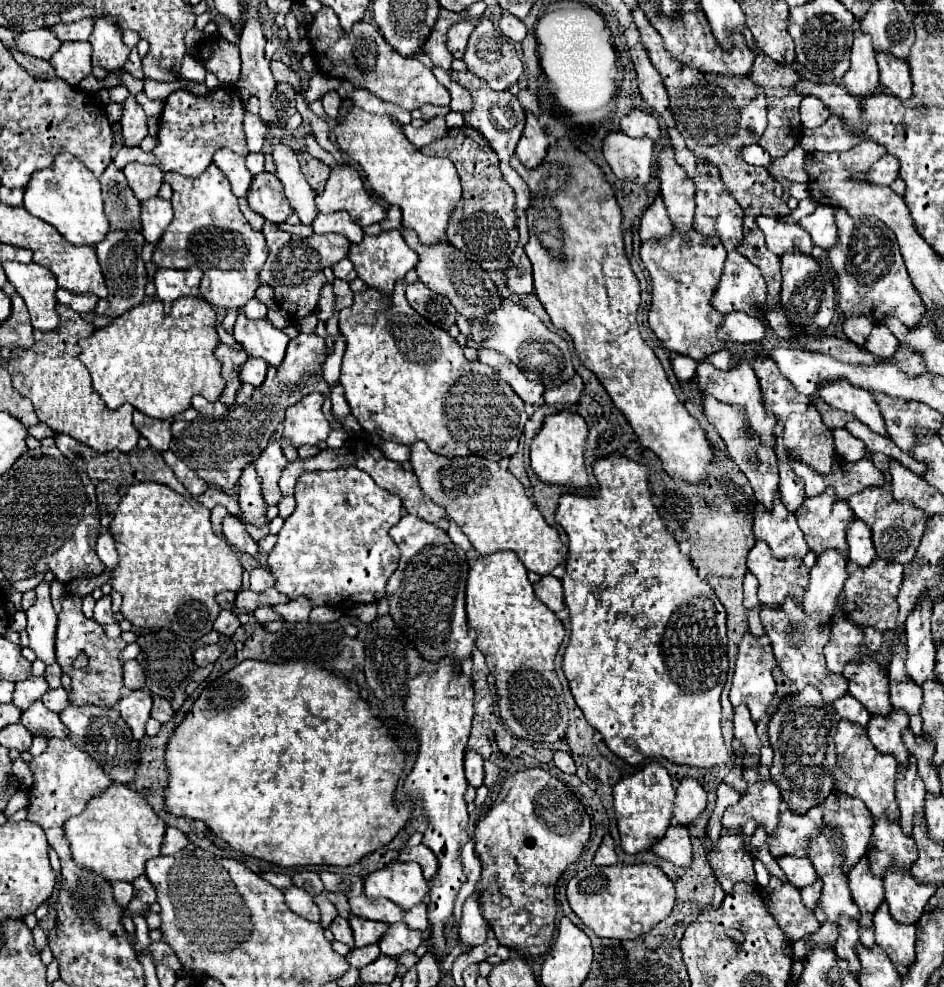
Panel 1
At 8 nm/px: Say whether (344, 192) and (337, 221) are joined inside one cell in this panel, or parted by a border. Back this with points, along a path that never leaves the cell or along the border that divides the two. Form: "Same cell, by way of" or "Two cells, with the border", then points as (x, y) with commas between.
Two cells, with the border (318, 212), (331, 214), (332, 212), (345, 210), (350, 214), (351, 219), (363, 229)

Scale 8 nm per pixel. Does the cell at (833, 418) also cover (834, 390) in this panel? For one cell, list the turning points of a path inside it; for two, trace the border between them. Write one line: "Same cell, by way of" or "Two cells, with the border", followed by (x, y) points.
Two cells, with the border (817, 395), (821, 396), (822, 400), (832, 408), (853, 414), (855, 419)

